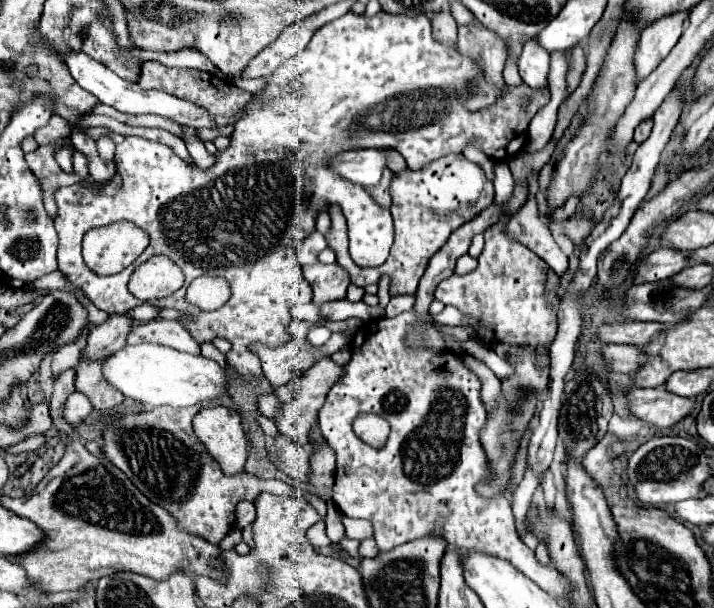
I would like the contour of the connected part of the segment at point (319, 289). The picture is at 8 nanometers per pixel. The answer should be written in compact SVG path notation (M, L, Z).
M314 264L302 266L302 274L314 290L314 304L322 306L332 300L340 300L346 296L346 288L350 284L350 276L338 264Z

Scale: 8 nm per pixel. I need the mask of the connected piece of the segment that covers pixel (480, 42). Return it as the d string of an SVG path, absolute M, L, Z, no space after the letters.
M468 24L468 26L458 26L458 50L470 58L474 58L480 68L482 68L482 78L476 82L476 86L470 88L470 98L468 98L468 108L470 110L482 110L488 108L496 102L496 98L504 92L504 78L502 78L502 68L506 62L506 48L504 42L492 32L486 30L482 24Z

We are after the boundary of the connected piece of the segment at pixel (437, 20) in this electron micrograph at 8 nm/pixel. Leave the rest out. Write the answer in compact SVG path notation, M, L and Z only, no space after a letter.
M450 12L436 14L432 18L432 32L434 32L434 38L438 42L454 44L456 42L456 22L454 22L452 14Z

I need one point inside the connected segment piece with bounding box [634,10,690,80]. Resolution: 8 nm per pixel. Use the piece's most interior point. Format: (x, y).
(657, 40)

